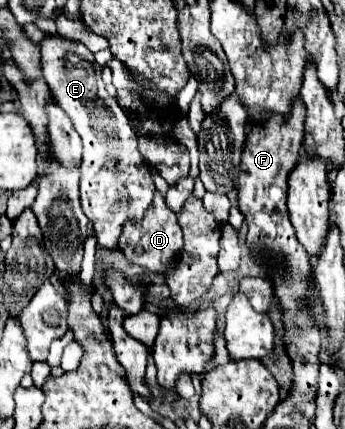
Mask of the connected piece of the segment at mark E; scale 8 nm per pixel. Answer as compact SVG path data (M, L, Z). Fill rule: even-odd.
M46 32L40 48L42 76L50 88L50 94L72 118L84 144L80 178L82 210L94 226L98 244L104 248L116 248L122 226L128 220L140 220L144 210L150 206L154 194L152 176L142 160L142 154L138 152L138 140L128 124L128 118L120 110L116 98L106 92L100 66L94 62L94 54L82 42L62 38L56 32Z

